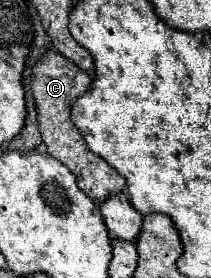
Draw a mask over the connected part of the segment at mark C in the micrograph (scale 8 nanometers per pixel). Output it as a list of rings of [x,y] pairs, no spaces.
[[[48,48],[46,54],[42,58],[38,58],[32,68],[30,88],[32,88],[32,96],[34,96],[36,110],[38,110],[38,128],[40,128],[42,142],[44,142],[48,154],[58,158],[64,166],[68,166],[68,170],[76,176],[78,188],[92,202],[100,204],[106,200],[106,196],[122,192],[126,186],[126,180],[106,160],[102,160],[98,154],[88,150],[78,128],[70,120],[70,108],[72,108],[76,96],[84,94],[90,88],[90,82],[92,82],[90,74],[82,72],[76,64],[66,60],[54,48]]]

